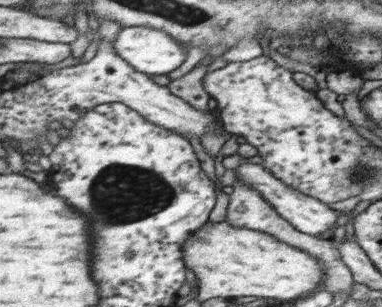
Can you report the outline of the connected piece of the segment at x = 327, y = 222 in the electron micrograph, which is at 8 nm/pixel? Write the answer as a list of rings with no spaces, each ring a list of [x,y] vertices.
[[[242,163],[238,167],[242,183],[250,189],[259,191],[259,194],[288,222],[302,233],[316,236],[324,232],[334,232],[343,220],[323,201],[315,197],[307,196],[305,193],[286,185],[278,179],[270,170],[262,164]]]

